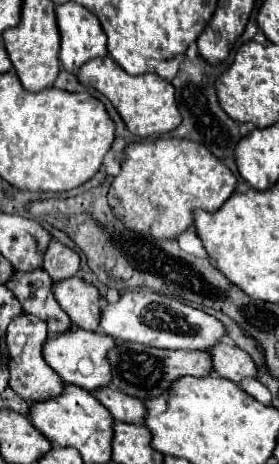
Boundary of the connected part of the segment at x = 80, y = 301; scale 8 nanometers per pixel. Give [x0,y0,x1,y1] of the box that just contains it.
[53,276,101,330]

